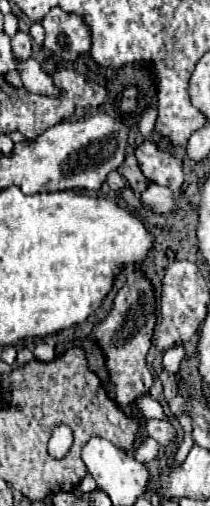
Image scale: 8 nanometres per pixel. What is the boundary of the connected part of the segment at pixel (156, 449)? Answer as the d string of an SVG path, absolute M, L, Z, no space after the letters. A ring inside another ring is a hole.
M150 436L142 438L140 444L138 444L136 450L134 450L134 458L136 458L138 462L144 462L144 464L156 460L158 454L160 454L160 444L158 444L154 438L150 438Z

